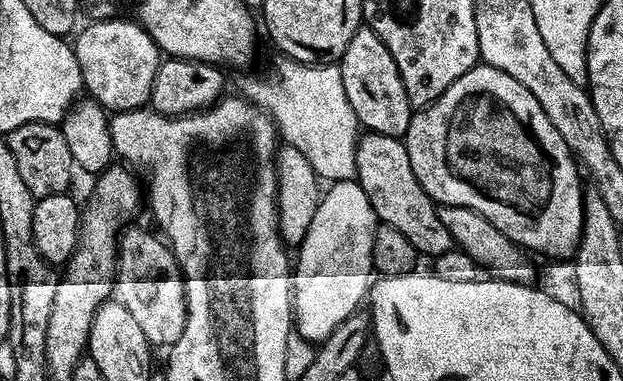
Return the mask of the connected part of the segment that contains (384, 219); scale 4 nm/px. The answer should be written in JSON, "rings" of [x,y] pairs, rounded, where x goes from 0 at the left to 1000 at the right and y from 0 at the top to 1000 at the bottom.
{"rings":[[[579,349],[571,375],[571,465],[594,546],[600,546],[605,575],[626,598],[639,598],[658,640],[665,640],[669,669],[698,672],[727,654],[729,638],[716,588],[703,577],[703,541],[693,517],[671,483],[665,441],[658,441],[658,399],[652,399],[647,370],[618,352]]]}

